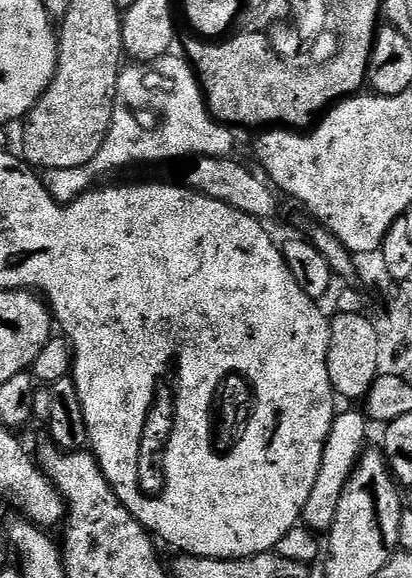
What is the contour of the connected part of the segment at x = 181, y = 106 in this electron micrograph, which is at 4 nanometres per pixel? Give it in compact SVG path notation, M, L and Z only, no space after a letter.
M166 56L154 62L129 64L122 69L117 81L117 91L113 101L113 115L107 136L99 152L86 166L67 168L66 170L46 170L43 181L49 195L62 204L72 202L78 194L85 193L94 185L97 174L109 174L112 170L121 170L132 162L173 162L176 158L224 158L232 155L234 131L228 125L222 125L209 113L205 105L205 96L201 83L190 63L184 57Z

